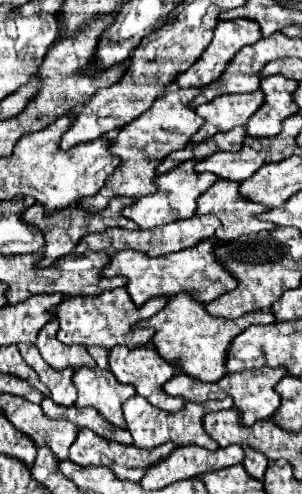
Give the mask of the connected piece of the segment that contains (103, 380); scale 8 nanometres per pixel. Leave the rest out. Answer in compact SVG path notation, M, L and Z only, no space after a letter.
M80 368L74 372L74 384L78 388L76 408L96 408L116 428L126 428L122 416L122 404L136 394L130 384L116 382L110 370Z

